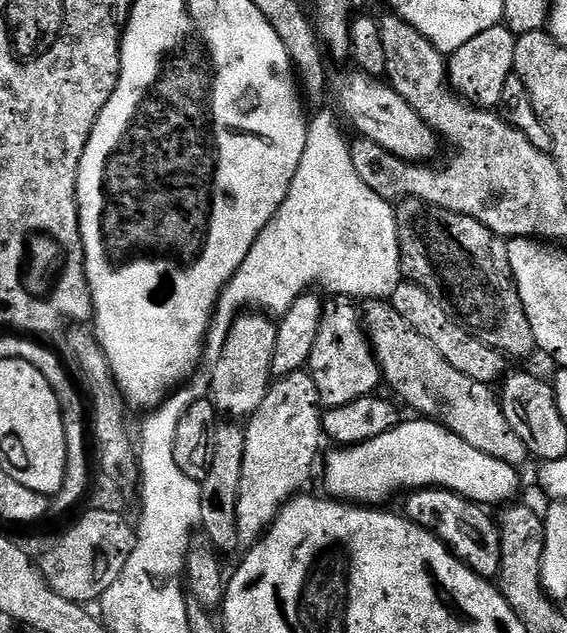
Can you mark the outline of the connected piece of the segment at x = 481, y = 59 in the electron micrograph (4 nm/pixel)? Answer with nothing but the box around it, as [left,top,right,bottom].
[447,25,517,108]

